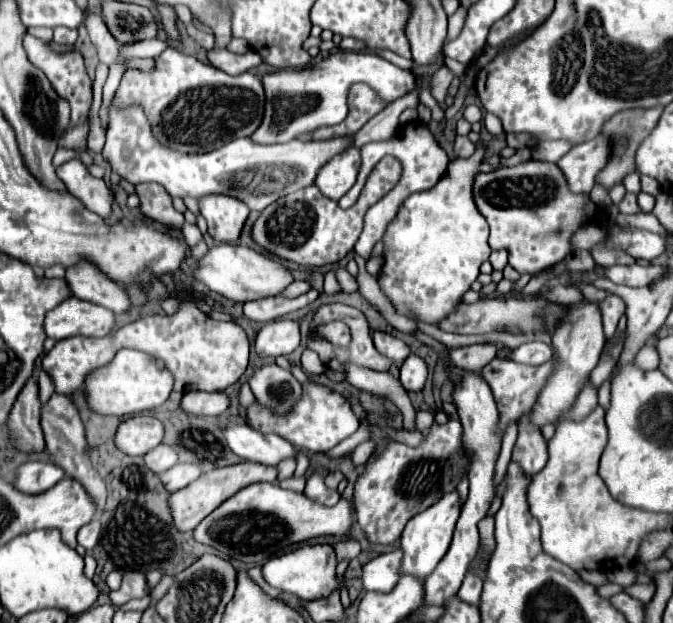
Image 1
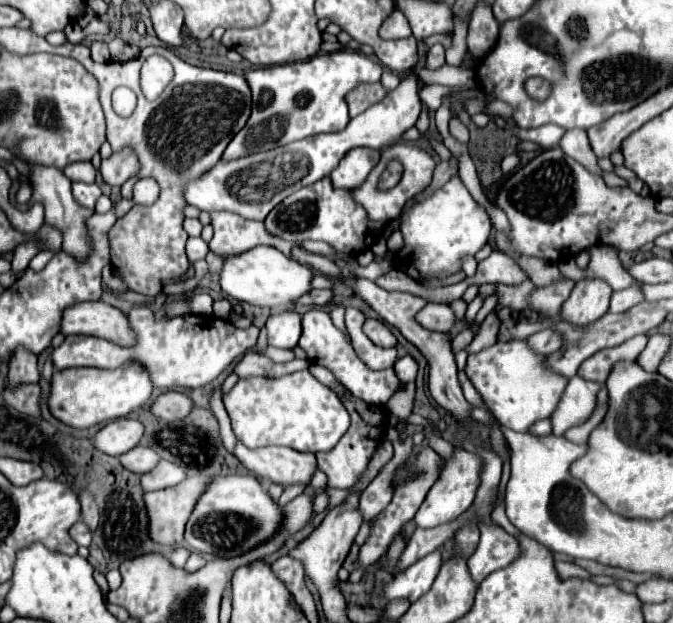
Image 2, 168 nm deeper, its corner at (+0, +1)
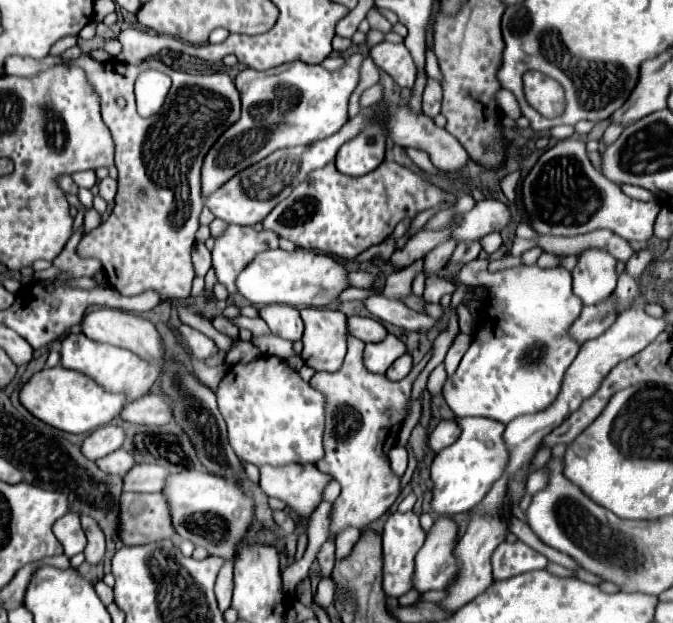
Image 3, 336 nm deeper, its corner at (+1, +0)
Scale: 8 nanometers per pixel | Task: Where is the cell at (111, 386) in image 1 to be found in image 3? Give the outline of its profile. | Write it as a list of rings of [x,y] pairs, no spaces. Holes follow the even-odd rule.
[[[63,366],[51,368],[51,370],[41,370],[37,372],[21,390],[21,404],[39,420],[45,424],[71,432],[71,434],[85,434],[93,432],[95,428],[101,428],[109,424],[113,418],[121,414],[121,410],[127,404],[127,398],[123,392],[107,392],[91,380],[89,376],[75,372],[75,370],[65,370]]]

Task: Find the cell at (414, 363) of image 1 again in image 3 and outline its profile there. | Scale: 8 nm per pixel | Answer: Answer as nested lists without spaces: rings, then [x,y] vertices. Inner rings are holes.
[[[403,354],[401,358],[397,358],[397,360],[389,366],[387,378],[389,378],[389,380],[403,380],[403,378],[411,372],[411,366],[413,366],[411,356],[409,356],[409,354]]]

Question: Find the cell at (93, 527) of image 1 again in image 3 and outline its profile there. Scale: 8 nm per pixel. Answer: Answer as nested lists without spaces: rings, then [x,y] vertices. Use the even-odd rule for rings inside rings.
[[[73,512],[65,514],[65,518],[57,520],[57,524],[53,524],[53,534],[57,536],[61,546],[65,548],[67,558],[73,558],[75,554],[83,552],[87,546],[87,538],[85,538],[85,532],[81,528],[79,516]]]

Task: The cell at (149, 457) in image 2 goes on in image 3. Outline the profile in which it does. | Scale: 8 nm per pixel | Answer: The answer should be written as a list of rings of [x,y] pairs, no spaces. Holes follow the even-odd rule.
[[[117,450],[117,452],[111,452],[111,456],[99,458],[99,460],[97,460],[97,466],[99,466],[103,472],[125,476],[125,474],[135,466],[135,458],[133,458],[129,452],[125,452],[125,450]]]

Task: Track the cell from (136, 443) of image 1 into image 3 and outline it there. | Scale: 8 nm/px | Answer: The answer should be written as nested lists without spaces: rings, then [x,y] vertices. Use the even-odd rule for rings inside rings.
[[[107,424],[107,426],[101,426],[97,428],[95,432],[91,432],[85,440],[83,440],[83,446],[81,446],[81,452],[89,458],[89,460],[99,460],[115,450],[121,448],[125,440],[125,432],[121,426],[115,426],[115,424]]]

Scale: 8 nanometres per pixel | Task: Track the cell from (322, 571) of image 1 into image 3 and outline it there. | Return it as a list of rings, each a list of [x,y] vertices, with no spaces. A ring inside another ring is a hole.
[[[347,332],[347,356],[341,370],[333,374],[317,372],[311,378],[311,384],[327,396],[327,422],[323,438],[325,456],[317,462],[317,468],[321,472],[327,472],[341,484],[341,494],[333,502],[331,510],[331,540],[335,540],[337,534],[349,526],[363,530],[365,526],[381,518],[397,500],[401,492],[399,476],[393,476],[387,454],[397,444],[411,386],[432,356],[430,350],[417,366],[413,366],[411,374],[405,380],[393,382],[383,374],[365,370],[363,348],[365,342]]]

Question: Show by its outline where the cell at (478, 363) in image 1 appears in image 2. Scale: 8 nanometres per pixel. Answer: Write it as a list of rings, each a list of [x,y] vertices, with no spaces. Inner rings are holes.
[[[497,305],[495,309],[484,319],[482,327],[480,327],[480,333],[474,337],[474,341],[466,347],[468,353],[478,353],[480,349],[484,347],[490,347],[496,343],[498,339],[498,327],[500,327],[500,321],[498,321],[497,314],[503,307]]]

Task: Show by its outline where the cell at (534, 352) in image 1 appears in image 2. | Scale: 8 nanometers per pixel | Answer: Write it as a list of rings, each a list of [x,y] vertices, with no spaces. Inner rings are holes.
[[[546,329],[546,331],[538,331],[538,333],[530,335],[528,343],[532,345],[534,351],[538,351],[542,355],[550,355],[550,353],[558,351],[558,347],[562,347],[562,335]]]

